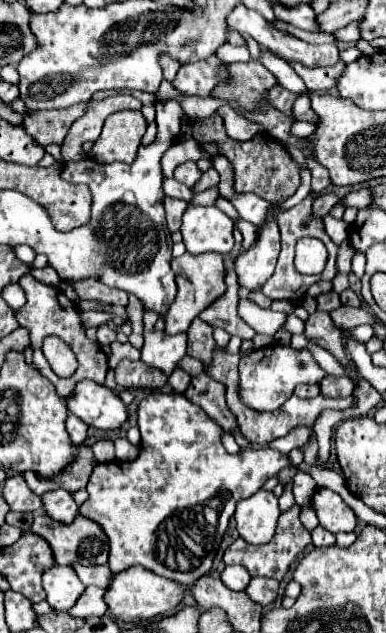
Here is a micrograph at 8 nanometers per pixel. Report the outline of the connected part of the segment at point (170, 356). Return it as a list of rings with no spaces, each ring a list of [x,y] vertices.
[[[152,312],[144,314],[144,346],[142,346],[142,362],[148,366],[160,368],[166,376],[176,368],[180,358],[186,354],[186,334],[168,336],[166,332],[154,330],[158,316]]]

